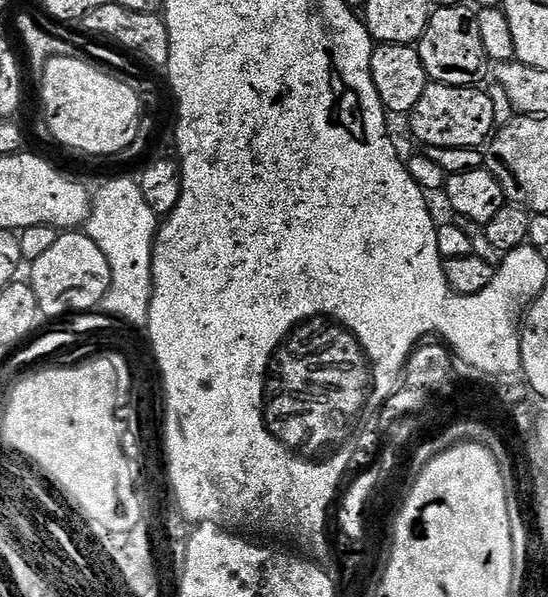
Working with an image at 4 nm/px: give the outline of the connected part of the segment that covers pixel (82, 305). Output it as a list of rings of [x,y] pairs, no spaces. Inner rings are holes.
[[[84,232],[58,233],[55,244],[43,256],[39,256],[39,260],[31,263],[30,270],[33,271],[27,278],[35,292],[35,300],[39,300],[41,313],[46,319],[61,320],[66,316],[96,311],[105,299],[105,293],[109,291],[111,284],[111,268],[107,264],[107,256],[99,252],[99,244],[95,244],[95,240],[91,240]]]

